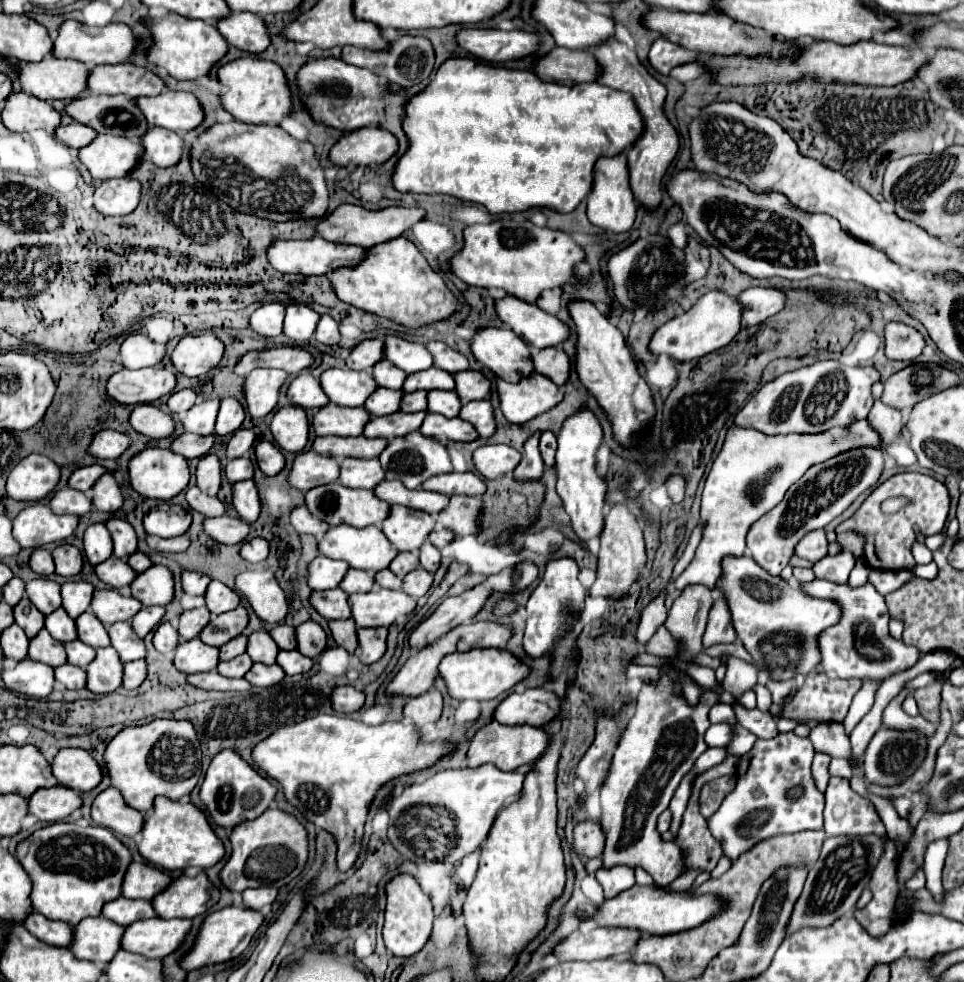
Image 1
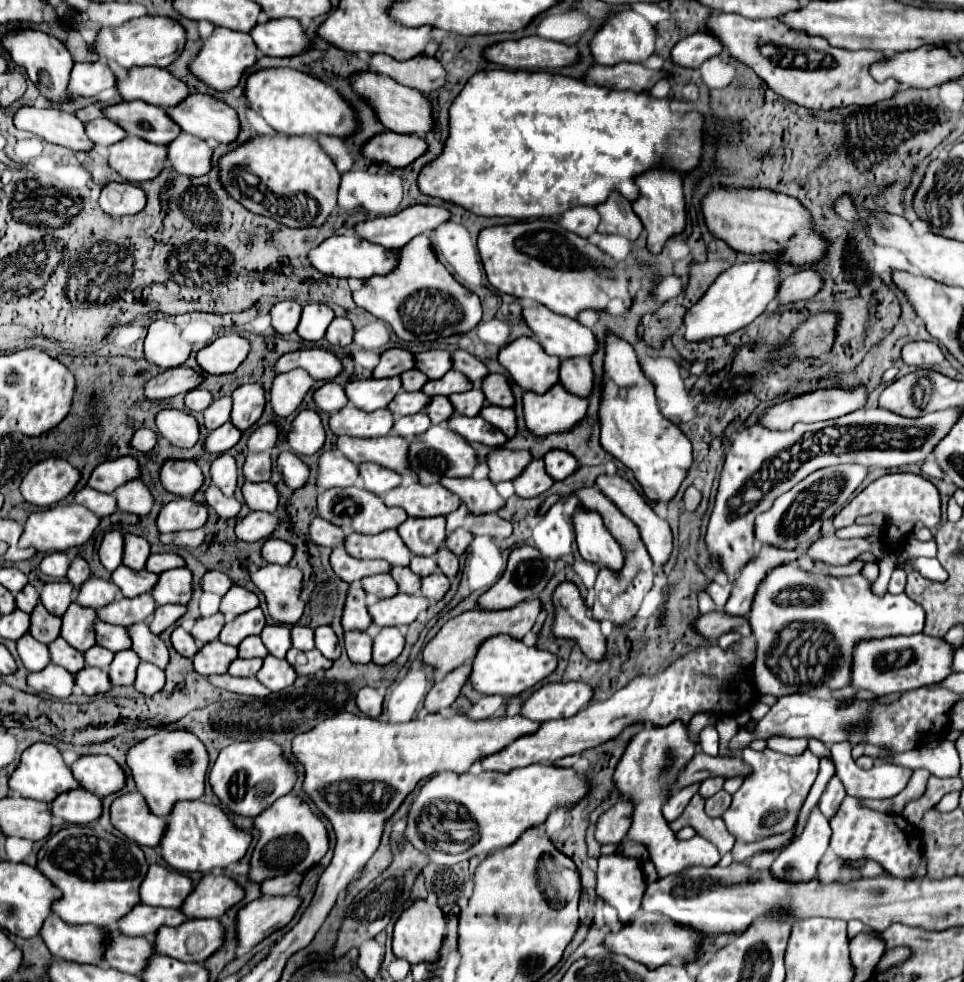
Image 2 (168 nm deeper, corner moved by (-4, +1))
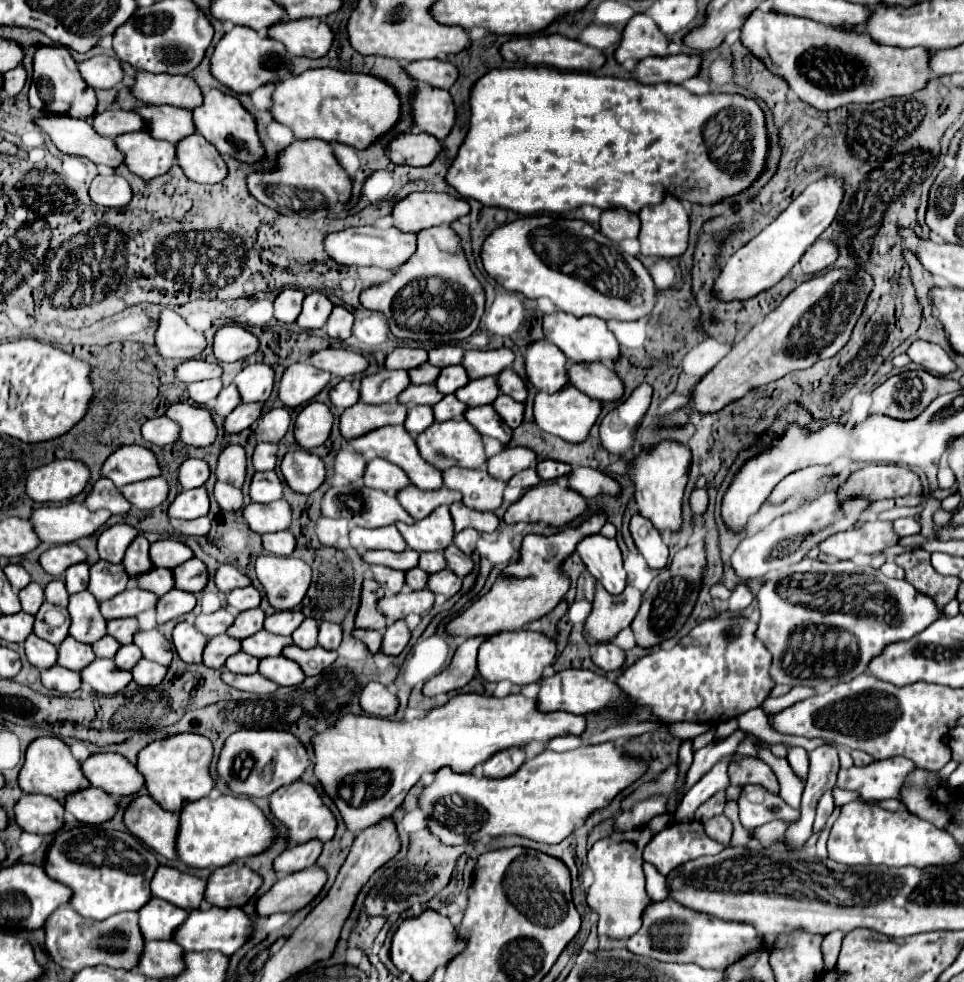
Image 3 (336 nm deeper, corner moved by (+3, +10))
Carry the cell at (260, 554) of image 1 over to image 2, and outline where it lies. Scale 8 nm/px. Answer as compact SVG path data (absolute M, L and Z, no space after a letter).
M267 539L263 543L263 559L267 563L277 563L277 565L289 565L289 561L293 559L293 545L281 539Z

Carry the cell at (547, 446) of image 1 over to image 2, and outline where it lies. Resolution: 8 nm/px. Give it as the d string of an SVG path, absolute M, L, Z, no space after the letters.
M549 451L545 455L545 469L553 481L567 479L577 471L577 465L577 459L573 459L573 455L567 455L565 451Z

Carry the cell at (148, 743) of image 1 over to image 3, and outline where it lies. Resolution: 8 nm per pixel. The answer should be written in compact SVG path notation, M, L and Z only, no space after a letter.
M174 734L164 740L156 740L138 752L136 768L144 774L148 794L164 810L178 810L184 800L198 800L210 794L214 780L208 772L212 762L212 742L198 734Z

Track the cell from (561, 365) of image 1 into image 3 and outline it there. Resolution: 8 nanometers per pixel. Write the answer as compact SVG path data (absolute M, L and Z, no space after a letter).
M570 362L568 382L578 390L582 390L584 394L604 402L618 400L624 390L618 374L604 362L588 362L588 364Z

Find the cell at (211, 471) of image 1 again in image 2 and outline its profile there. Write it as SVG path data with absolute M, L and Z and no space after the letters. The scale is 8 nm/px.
M223 453L221 457L217 457L211 465L211 479L213 485L217 485L227 497L231 497L235 493L237 487L237 461L233 455Z

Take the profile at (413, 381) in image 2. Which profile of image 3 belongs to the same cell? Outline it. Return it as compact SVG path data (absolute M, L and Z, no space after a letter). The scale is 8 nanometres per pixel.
M424 362L424 366L408 370L408 376L410 376L412 384L432 384L438 374L440 374L440 368L432 366L428 362Z

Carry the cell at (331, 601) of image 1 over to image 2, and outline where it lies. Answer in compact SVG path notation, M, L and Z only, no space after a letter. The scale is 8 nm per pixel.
M361 583L351 585L345 611L343 611L343 629L345 631L365 631L371 625L371 617L365 605L365 591Z

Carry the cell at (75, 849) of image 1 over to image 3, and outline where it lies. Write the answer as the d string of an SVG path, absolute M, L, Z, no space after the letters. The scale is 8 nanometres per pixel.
M88 824L58 830L44 862L44 872L72 890L68 904L80 916L94 920L106 920L112 914L144 906L152 898L150 880L156 868L154 854L132 834Z

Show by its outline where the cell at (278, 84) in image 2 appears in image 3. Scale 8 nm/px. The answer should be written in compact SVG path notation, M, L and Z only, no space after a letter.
M314 68L278 82L272 92L270 114L280 124L292 128L296 138L320 138L342 142L352 148L368 148L378 136L398 122L400 102L392 86L368 74L340 72L334 68Z

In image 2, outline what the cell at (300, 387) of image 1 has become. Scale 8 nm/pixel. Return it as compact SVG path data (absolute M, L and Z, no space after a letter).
M333 381L325 383L325 385L323 385L321 389L317 389L317 393L315 393L315 403L317 403L317 407L319 407L321 411L327 411L327 413L335 413L335 411L343 409L343 407L347 405L347 401L349 401L349 399L347 399L343 387L337 385L337 383L333 383Z

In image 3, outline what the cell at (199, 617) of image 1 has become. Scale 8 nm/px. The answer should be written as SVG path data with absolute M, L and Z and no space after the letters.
M220 608L214 614L200 614L194 622L196 630L202 632L208 638L214 638L218 634L224 634L226 628L232 624L234 614L228 608Z

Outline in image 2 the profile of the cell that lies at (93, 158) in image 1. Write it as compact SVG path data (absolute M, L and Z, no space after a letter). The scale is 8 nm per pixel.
M135 135L109 147L109 165L129 183L155 179L163 171L165 161L165 145L151 145Z

